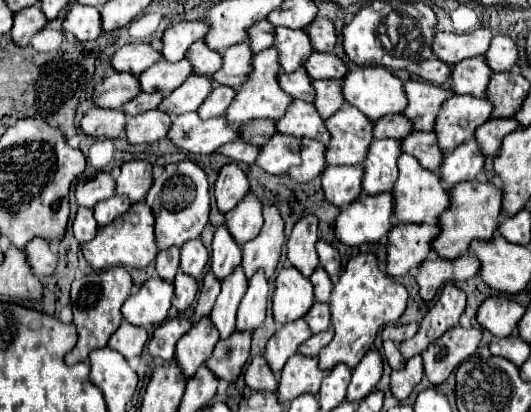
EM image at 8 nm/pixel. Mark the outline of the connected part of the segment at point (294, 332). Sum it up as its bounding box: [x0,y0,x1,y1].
[265,321,311,373]

